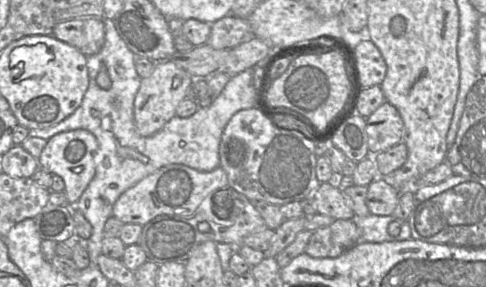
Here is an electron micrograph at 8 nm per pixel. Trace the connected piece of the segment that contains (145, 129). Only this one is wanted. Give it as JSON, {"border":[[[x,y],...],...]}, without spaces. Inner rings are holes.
{"border":[[[173,61],[156,62],[152,74],[141,79],[140,87],[134,100],[134,121],[138,134],[142,137],[150,137],[172,119],[176,115],[178,105],[186,99],[186,92],[193,81],[194,78]],[[175,77],[182,79],[177,88],[173,87]]]}

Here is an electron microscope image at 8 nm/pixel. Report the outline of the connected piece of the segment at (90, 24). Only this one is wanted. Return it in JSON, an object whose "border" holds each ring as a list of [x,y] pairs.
{"border":[[[76,18],[57,23],[52,36],[81,51],[86,56],[97,54],[105,41],[102,18]]]}

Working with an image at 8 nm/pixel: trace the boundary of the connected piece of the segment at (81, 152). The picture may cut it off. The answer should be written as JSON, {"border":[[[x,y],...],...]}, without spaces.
{"border":[[[84,129],[61,132],[47,140],[40,157],[37,159],[39,168],[63,179],[67,205],[73,206],[93,179],[95,175],[94,157],[97,149],[97,139],[91,132]]]}

